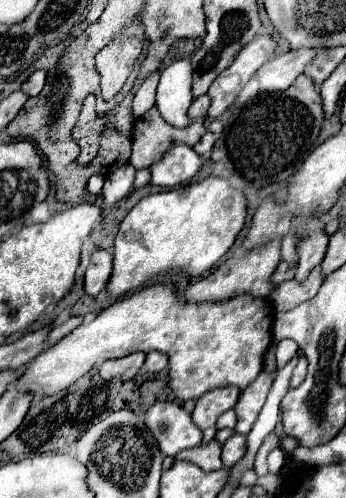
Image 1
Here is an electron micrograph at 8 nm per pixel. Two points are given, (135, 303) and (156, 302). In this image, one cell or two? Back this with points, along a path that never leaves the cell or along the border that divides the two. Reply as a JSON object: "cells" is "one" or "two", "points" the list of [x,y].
{"cells":"one","points":[[146,300]]}

